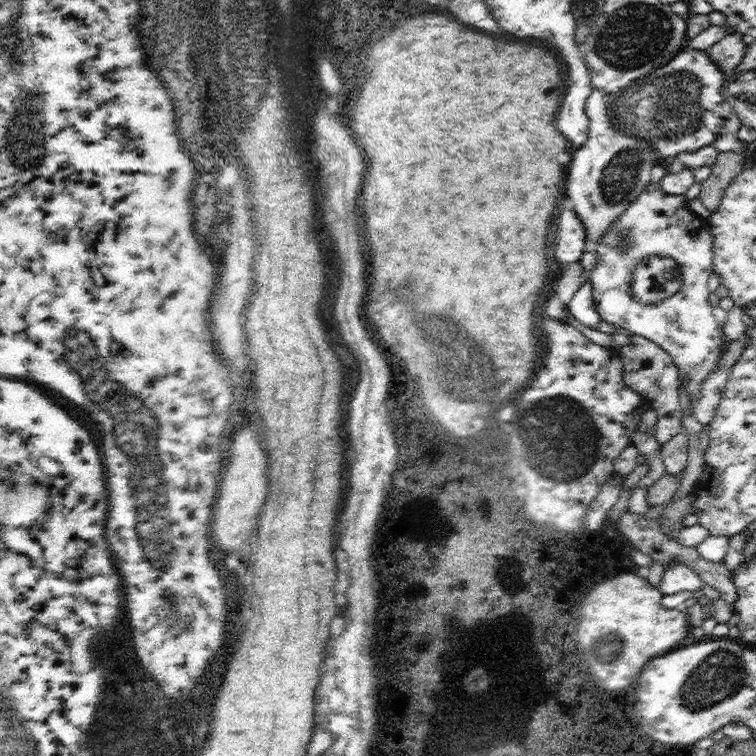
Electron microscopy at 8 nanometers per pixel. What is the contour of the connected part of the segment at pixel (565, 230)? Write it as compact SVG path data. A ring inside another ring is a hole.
M561 210L557 216L557 244L555 258L559 266L579 262L585 250L585 226L575 210Z

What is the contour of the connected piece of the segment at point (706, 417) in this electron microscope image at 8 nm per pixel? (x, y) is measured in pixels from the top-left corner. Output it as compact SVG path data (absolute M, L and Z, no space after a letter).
M717 366L703 382L703 390L701 390L701 398L697 404L693 404L693 418L697 422L701 422L701 426L709 426L713 412L723 396L725 384L729 380L731 368L729 370L721 370L721 366Z

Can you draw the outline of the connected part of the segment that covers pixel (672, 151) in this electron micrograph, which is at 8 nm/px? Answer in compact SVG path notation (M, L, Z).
M687 42L665 66L651 70L647 76L639 76L637 80L629 82L625 88L617 92L617 98L611 96L609 104L609 116L613 118L611 126L615 126L627 138L641 138L649 142L651 150L655 150L657 164L663 164L667 160L671 162L679 154L691 154L705 146L711 146L713 142L717 142L717 138L723 138L725 134L737 134L737 130L743 126L737 114L727 106L725 98L721 96L723 84L725 74L721 66L717 66L717 62L711 58L711 54L707 50L697 50Z

